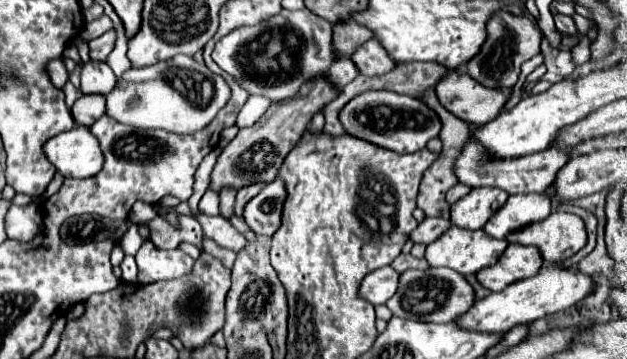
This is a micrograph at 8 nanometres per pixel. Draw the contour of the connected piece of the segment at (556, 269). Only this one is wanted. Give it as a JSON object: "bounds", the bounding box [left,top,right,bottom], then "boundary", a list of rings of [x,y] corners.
{"bounds":[456,265,592,333],"boundary":[[[552,265],[552,267],[542,267],[542,271],[530,279],[516,281],[508,285],[506,289],[498,293],[490,293],[488,297],[476,301],[472,309],[468,309],[464,315],[458,317],[456,325],[466,331],[480,331],[480,333],[508,333],[516,325],[526,325],[534,319],[546,317],[550,313],[562,311],[584,299],[592,291],[592,281],[590,277],[578,273],[578,271],[568,271],[562,265]]]}

